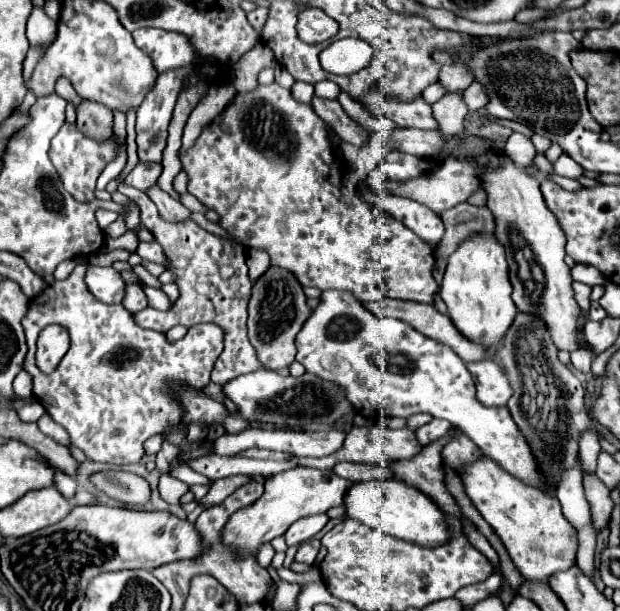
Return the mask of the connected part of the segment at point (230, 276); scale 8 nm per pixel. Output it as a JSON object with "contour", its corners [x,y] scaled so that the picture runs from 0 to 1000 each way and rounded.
{"contour":[[[194,303],[190,313],[223,332],[226,349],[229,349],[226,352],[229,368],[258,398],[258,404],[271,424],[268,440],[284,450],[281,463],[287,466],[287,476],[290,476],[287,489],[281,493],[281,499],[271,509],[242,512],[242,506],[232,506],[232,509],[219,512],[216,516],[219,532],[226,532],[232,538],[268,545],[284,532],[310,535],[319,529],[342,525],[361,538],[361,565],[365,568],[361,568],[358,581],[348,588],[339,620],[352,630],[361,630],[384,614],[419,604],[423,597],[419,597],[413,574],[403,565],[400,548],[397,548],[397,519],[400,519],[397,506],[400,506],[400,489],[403,489],[403,473],[406,473],[406,460],[400,457],[400,437],[397,437],[397,408],[371,391],[361,391],[361,388],[329,378],[310,358],[300,358],[290,365],[271,365],[271,362],[258,358],[252,336],[226,309]]]}

